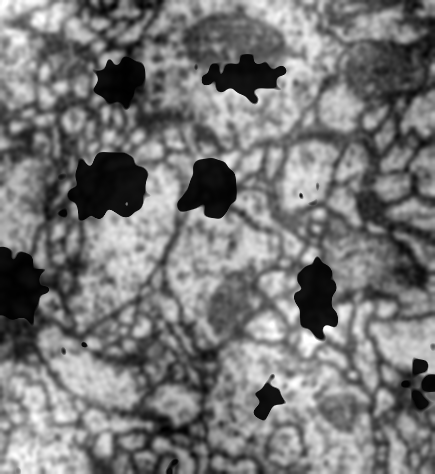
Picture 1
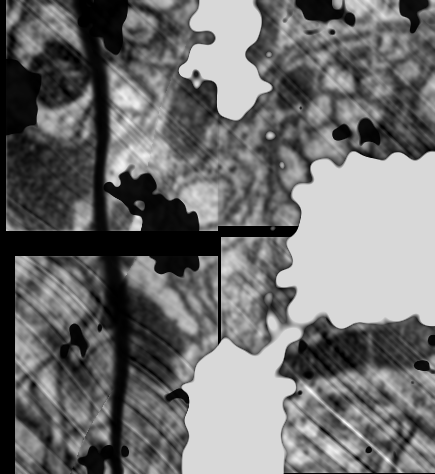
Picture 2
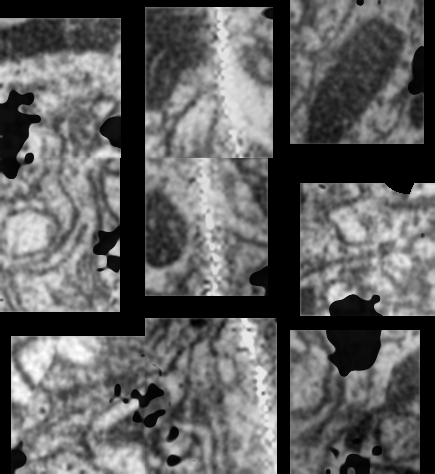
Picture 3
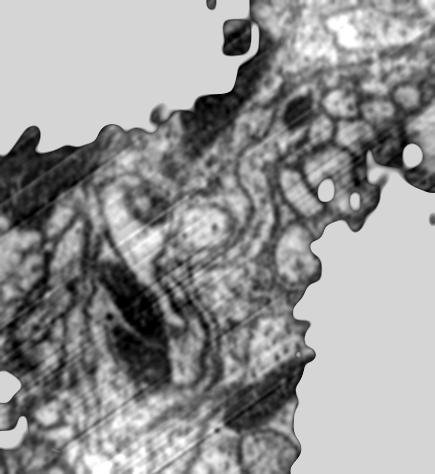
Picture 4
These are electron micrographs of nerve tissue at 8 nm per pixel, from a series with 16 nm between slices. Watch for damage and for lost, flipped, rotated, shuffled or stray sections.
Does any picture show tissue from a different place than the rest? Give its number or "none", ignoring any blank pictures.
1

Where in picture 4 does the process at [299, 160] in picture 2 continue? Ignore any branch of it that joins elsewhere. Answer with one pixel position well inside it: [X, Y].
[294, 189]

